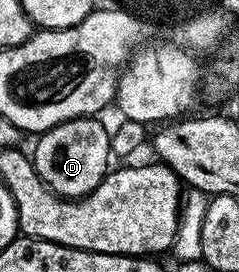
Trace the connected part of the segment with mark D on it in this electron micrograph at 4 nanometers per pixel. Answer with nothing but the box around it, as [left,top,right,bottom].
[32,117,112,198]

